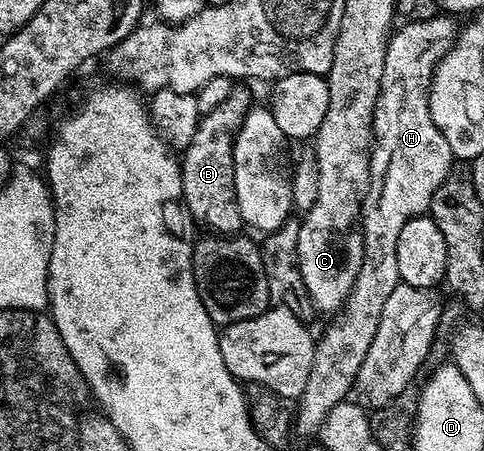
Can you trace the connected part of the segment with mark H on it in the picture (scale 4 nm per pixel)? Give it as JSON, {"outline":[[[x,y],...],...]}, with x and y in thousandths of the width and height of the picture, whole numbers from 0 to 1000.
{"outline":[[[905,35],[841,49],[814,64],[804,82],[771,262],[777,313],[791,313],[806,333],[804,395],[798,395],[793,428],[781,432],[783,461],[773,479],[744,481],[748,592],[733,614],[731,634],[713,676],[694,692],[690,714],[674,727],[671,743],[653,752],[643,834],[634,834],[634,860],[626,860],[612,894],[614,909],[610,900],[616,965],[653,965],[671,936],[676,914],[723,880],[738,827],[783,727],[791,674],[831,627],[820,565],[824,514],[833,514],[833,497],[841,497],[841,488],[872,481],[884,468],[899,426],[938,375],[932,319],[924,319],[915,293],[899,284],[886,237],[886,197],[903,135],[928,113],[948,73],[946,51],[934,47],[942,49],[934,38]]]}

